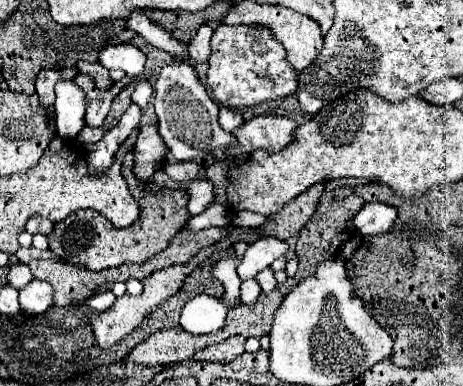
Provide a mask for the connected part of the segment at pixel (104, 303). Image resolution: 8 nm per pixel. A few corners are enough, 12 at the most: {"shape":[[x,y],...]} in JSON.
{"shape":[[113,292],[83,300],[95,312],[105,312],[113,306]]}

